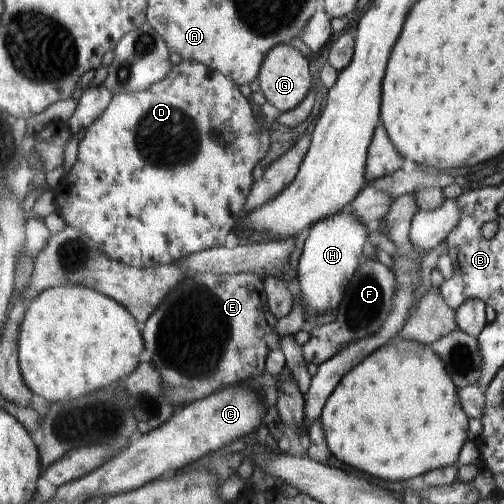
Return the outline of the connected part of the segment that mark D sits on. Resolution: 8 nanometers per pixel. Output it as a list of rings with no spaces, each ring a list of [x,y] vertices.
[[[182,59],[179,64],[172,65],[172,70],[166,78],[152,84],[150,88],[142,92],[120,92],[120,94],[112,95],[102,116],[98,120],[94,120],[94,124],[88,126],[84,138],[79,141],[76,163],[70,168],[68,174],[62,176],[54,190],[55,212],[64,218],[67,226],[90,236],[90,240],[94,244],[98,244],[98,248],[102,252],[106,252],[112,260],[136,268],[174,264],[190,254],[224,245],[226,236],[233,231],[242,210],[244,210],[244,202],[252,190],[254,184],[252,171],[258,163],[262,163],[270,148],[270,142],[267,127],[262,128],[258,125],[250,102],[240,93],[238,85],[234,84],[233,80],[200,62]]]

